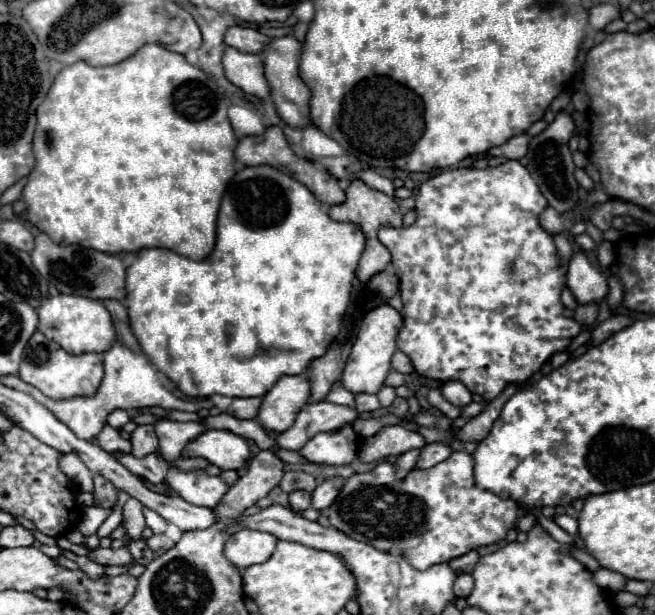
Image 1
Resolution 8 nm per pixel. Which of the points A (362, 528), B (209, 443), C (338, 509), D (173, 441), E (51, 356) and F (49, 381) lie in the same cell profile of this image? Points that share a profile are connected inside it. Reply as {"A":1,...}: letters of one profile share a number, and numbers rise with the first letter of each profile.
{"A":1,"B":2,"C":1,"D":3,"E":4,"F":4}

